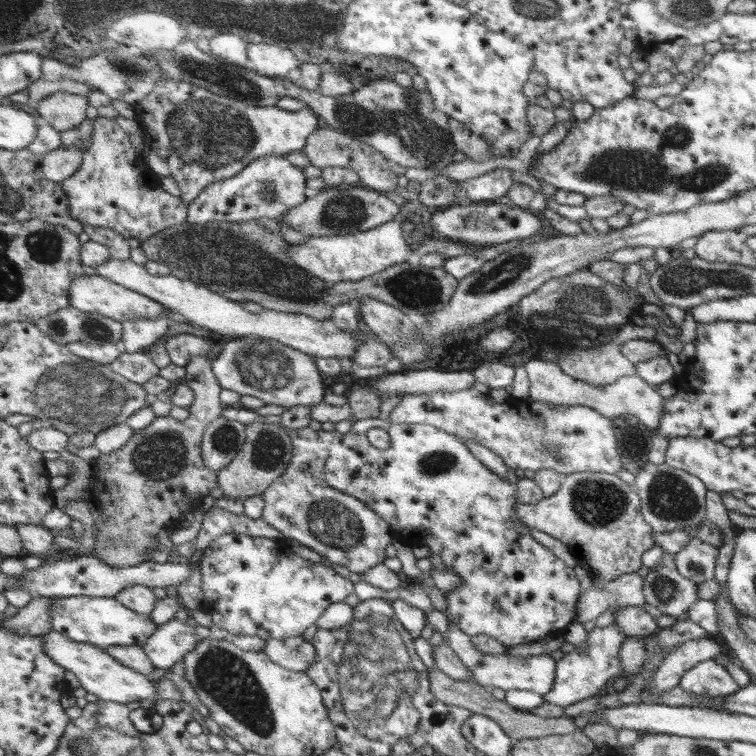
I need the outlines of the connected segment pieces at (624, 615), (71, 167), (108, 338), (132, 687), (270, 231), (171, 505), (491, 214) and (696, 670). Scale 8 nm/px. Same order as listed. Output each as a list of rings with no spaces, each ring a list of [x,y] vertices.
[[[625,606],[614,614],[614,626],[626,637],[648,637],[659,628],[644,607]]]
[[[64,149],[50,152],[45,156],[45,176],[56,183],[64,183],[75,176],[85,162],[86,149]]]
[[[72,306],[36,320],[48,335],[67,345],[75,342],[122,344],[125,323],[100,313],[84,312]]]
[[[56,630],[44,636],[47,652],[63,668],[73,672],[81,681],[82,687],[88,693],[97,695],[99,699],[109,702],[131,704],[132,702],[152,701],[159,696],[159,689],[150,676],[129,668],[121,661],[115,660],[101,647],[94,643],[80,643],[70,640]]]
[[[270,218],[238,223],[214,221],[208,225],[196,226],[187,223],[168,228],[165,232],[139,244],[149,260],[167,264],[172,269],[173,276],[212,288],[220,294],[227,293],[226,290],[238,290],[238,280],[240,280],[240,290],[261,291],[294,302],[323,301],[325,293],[334,289],[335,284],[316,278],[312,272],[300,267],[292,259],[292,255],[288,253],[290,243],[282,237],[282,226],[280,221]]]
[[[200,355],[186,365],[188,375],[183,382],[192,386],[197,394],[194,406],[190,408],[194,416],[184,420],[184,423],[182,420],[172,419],[170,415],[156,417],[156,421],[149,428],[135,430],[134,437],[124,448],[102,454],[95,461],[99,485],[93,489],[92,496],[104,508],[104,515],[97,524],[95,550],[100,560],[108,562],[114,568],[130,568],[152,561],[150,554],[160,548],[158,536],[167,534],[171,528],[178,528],[184,514],[199,507],[212,488],[220,487],[219,471],[206,464],[203,454],[205,433],[215,420],[224,417],[225,412],[225,406],[220,400],[224,387],[213,369],[212,361],[208,355]]]
[[[473,203],[468,206],[451,204],[448,209],[441,209],[434,213],[432,224],[438,234],[448,240],[468,244],[494,244],[492,248],[500,248],[500,242],[517,241],[518,238],[534,237],[541,229],[541,221],[534,213],[520,207],[509,207],[497,203]]]
[[[714,659],[700,662],[688,670],[682,676],[679,686],[685,692],[708,696],[711,700],[723,700],[739,688],[728,670]]]

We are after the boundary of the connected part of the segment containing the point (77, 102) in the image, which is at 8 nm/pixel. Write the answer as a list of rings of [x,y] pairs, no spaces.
[[[58,92],[37,102],[36,108],[60,132],[69,131],[86,121],[90,100],[86,96],[71,92]]]

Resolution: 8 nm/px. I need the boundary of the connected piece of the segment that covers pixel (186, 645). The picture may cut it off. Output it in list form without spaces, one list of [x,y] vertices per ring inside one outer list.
[[[172,620],[150,638],[144,651],[158,669],[172,669],[185,661],[185,657],[196,648],[198,641],[196,630],[178,620]]]

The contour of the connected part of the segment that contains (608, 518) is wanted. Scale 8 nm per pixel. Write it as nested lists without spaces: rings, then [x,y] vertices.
[[[574,472],[560,475],[560,488],[552,496],[544,497],[534,505],[516,503],[515,510],[516,516],[528,528],[537,528],[564,542],[578,559],[578,564],[592,573],[594,585],[602,587],[602,581],[614,580],[622,574],[644,572],[642,554],[655,544],[652,538],[654,530],[640,514],[641,504],[633,486],[616,473]]]

